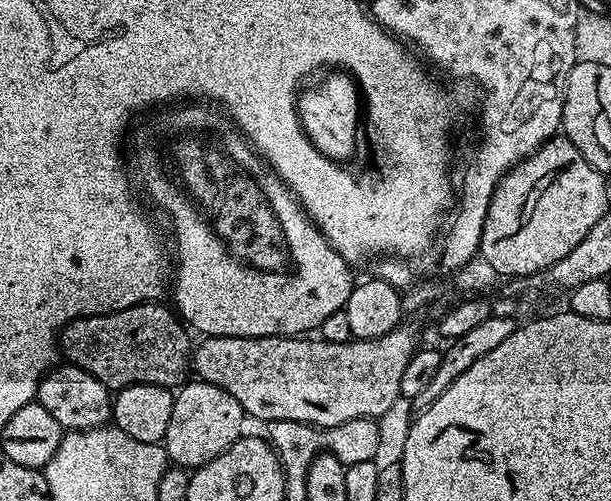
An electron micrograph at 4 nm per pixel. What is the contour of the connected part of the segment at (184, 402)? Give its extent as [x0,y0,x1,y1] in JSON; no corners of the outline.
[162,381,244,469]

